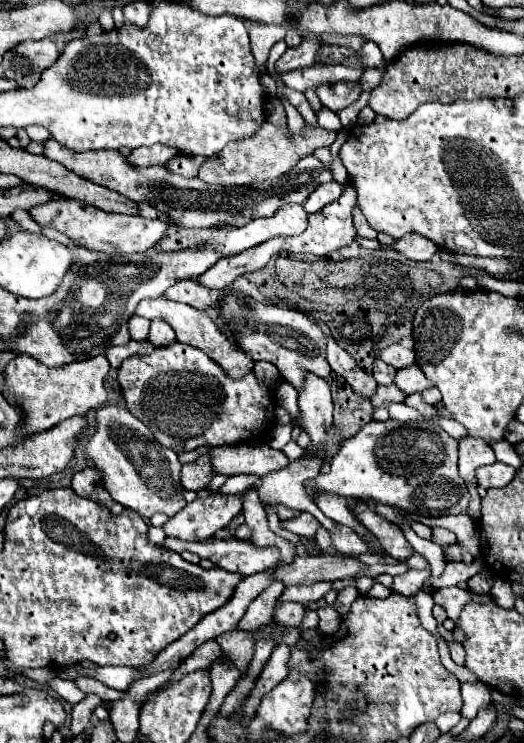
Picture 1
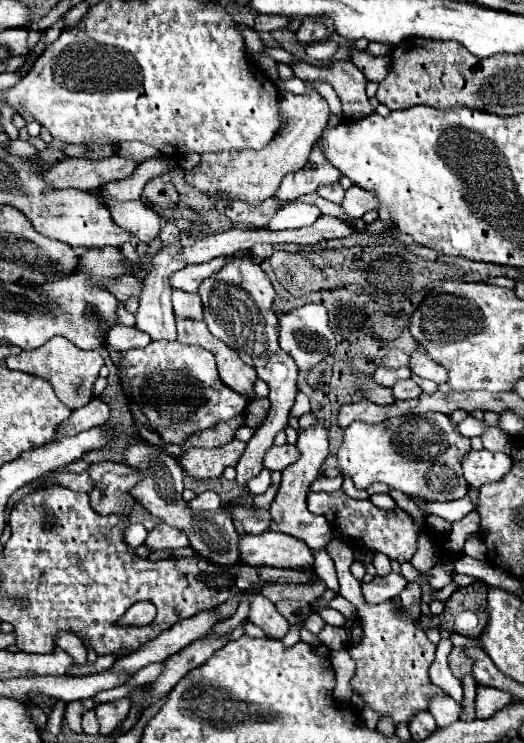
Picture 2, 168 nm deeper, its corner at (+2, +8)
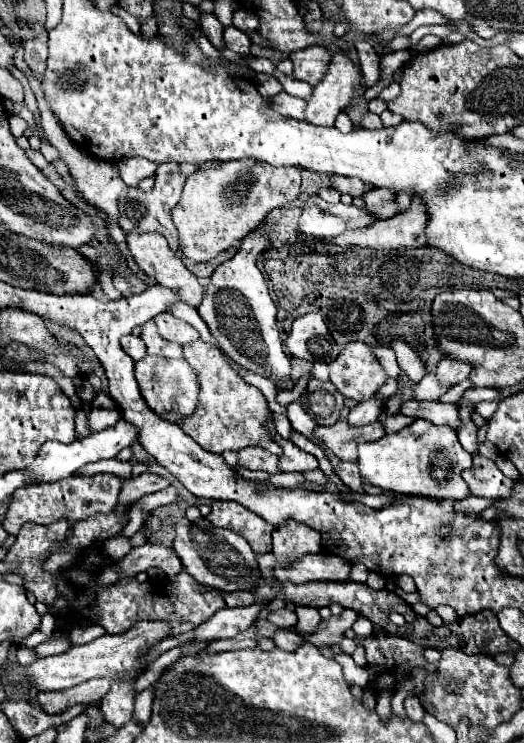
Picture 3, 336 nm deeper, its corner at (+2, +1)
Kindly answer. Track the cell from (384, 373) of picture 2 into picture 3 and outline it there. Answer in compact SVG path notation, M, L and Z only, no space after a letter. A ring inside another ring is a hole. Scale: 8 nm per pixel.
M373 395L373 397L367 399L367 401L359 401L359 403L351 409L347 421L349 421L349 423L355 423L355 425L367 425L367 423L377 421L377 419L379 419L379 413L383 413L383 409L385 409L385 401L387 401L387 399L379 399L377 395Z

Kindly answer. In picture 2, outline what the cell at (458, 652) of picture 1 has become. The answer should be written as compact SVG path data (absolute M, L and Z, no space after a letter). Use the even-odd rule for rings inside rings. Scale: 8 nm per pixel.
M473 676L463 678L463 702L461 702L461 720L471 722L475 718L475 680Z

